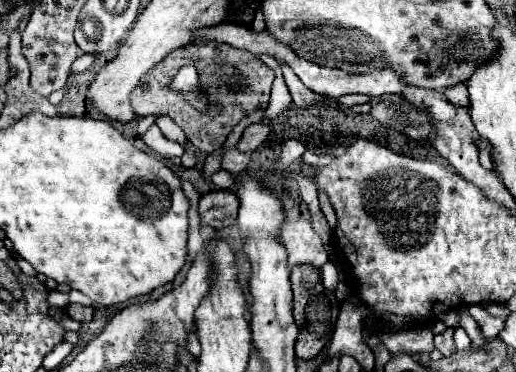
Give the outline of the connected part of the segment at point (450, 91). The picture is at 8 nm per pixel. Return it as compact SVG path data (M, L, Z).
M458 83L458 85L452 85L448 89L444 89L444 95L456 103L456 105L462 105L462 107L468 107L468 91L466 91L466 83Z

